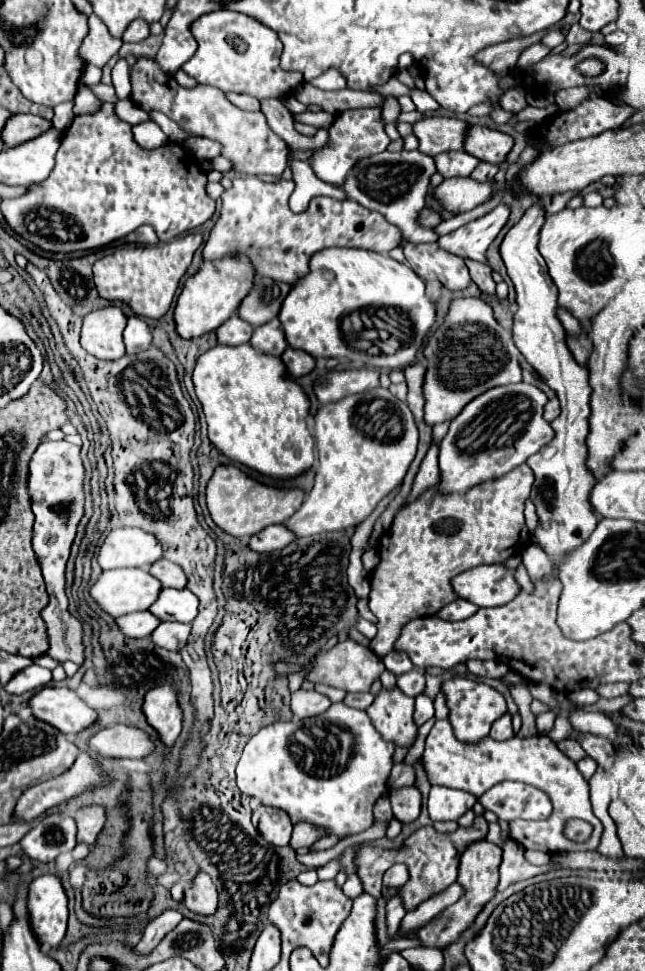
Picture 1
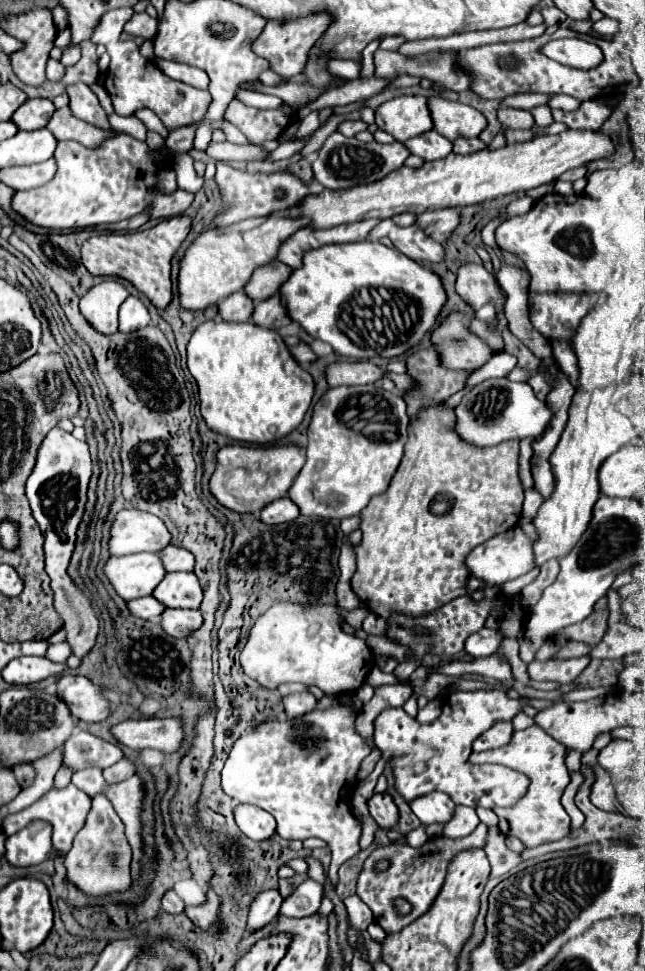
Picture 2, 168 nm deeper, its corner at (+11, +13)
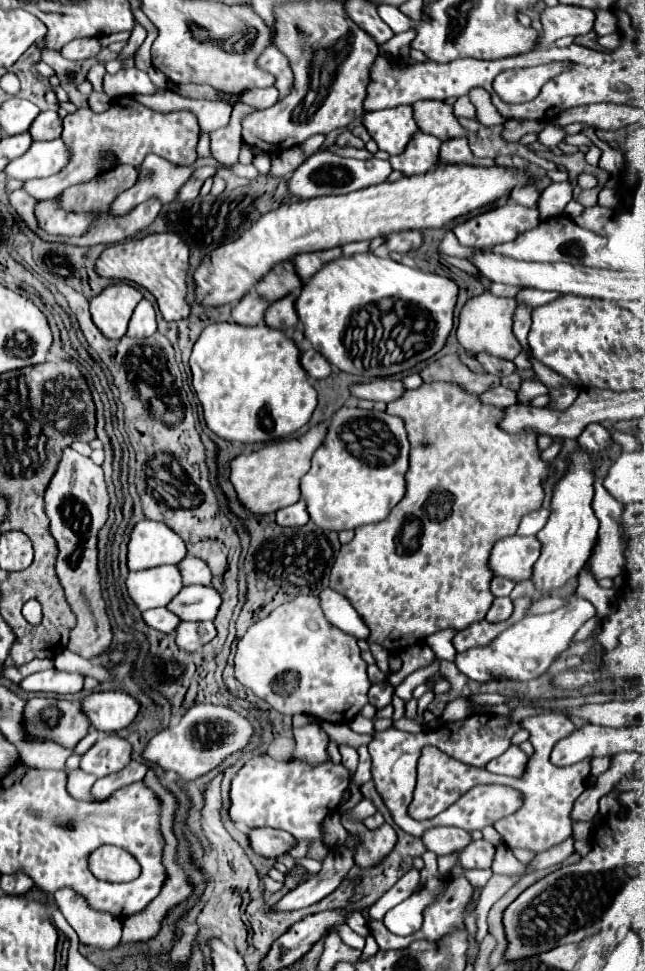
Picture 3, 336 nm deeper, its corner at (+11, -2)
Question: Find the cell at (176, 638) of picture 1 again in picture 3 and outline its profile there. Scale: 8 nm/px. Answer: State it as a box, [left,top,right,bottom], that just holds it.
[175,621,215,651]

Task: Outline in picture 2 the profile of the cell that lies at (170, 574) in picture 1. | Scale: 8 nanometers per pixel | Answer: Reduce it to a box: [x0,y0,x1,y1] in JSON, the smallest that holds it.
[159,544,195,572]

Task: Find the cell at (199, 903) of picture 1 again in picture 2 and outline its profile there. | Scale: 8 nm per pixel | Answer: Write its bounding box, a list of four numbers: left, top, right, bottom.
[185,892,219,932]

